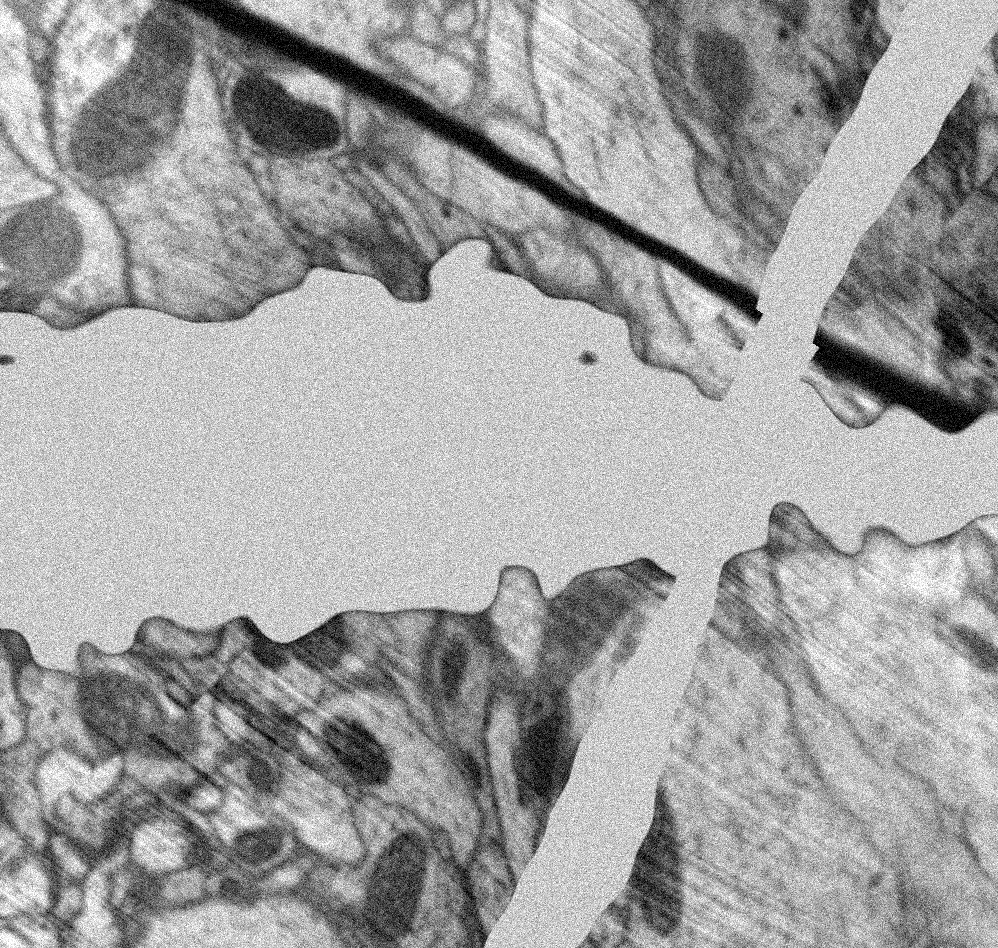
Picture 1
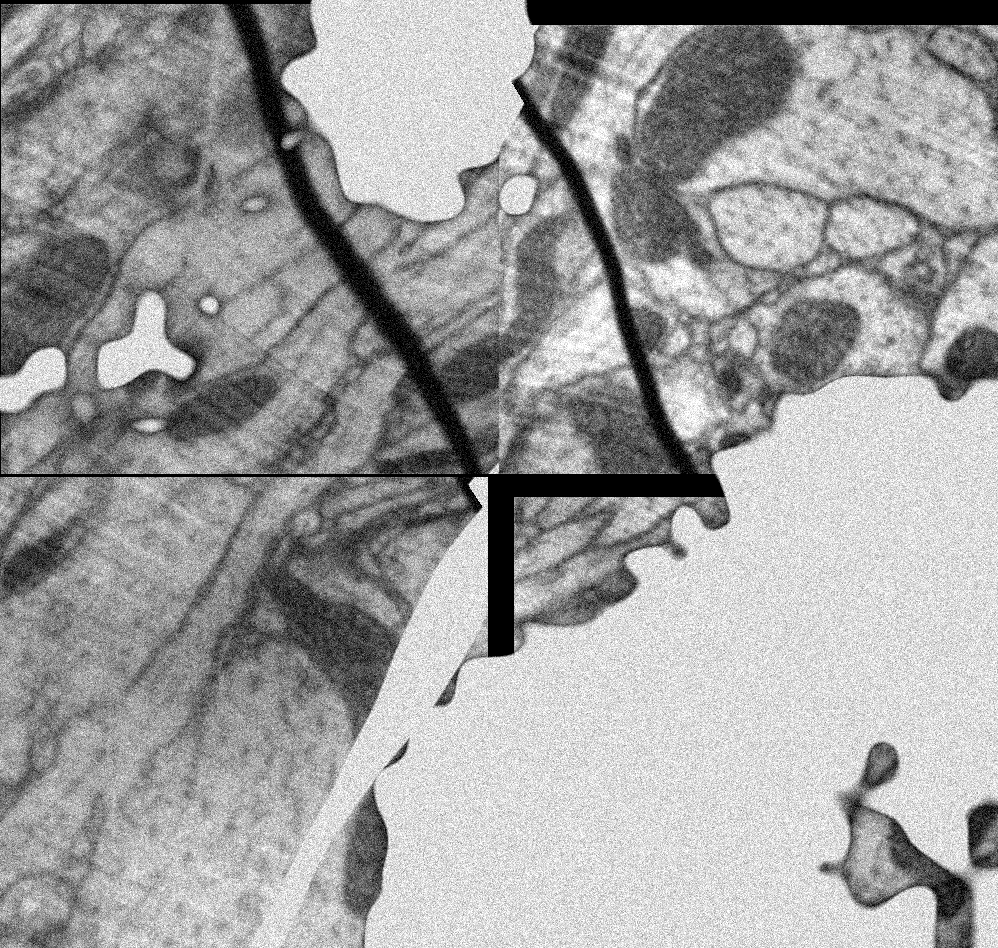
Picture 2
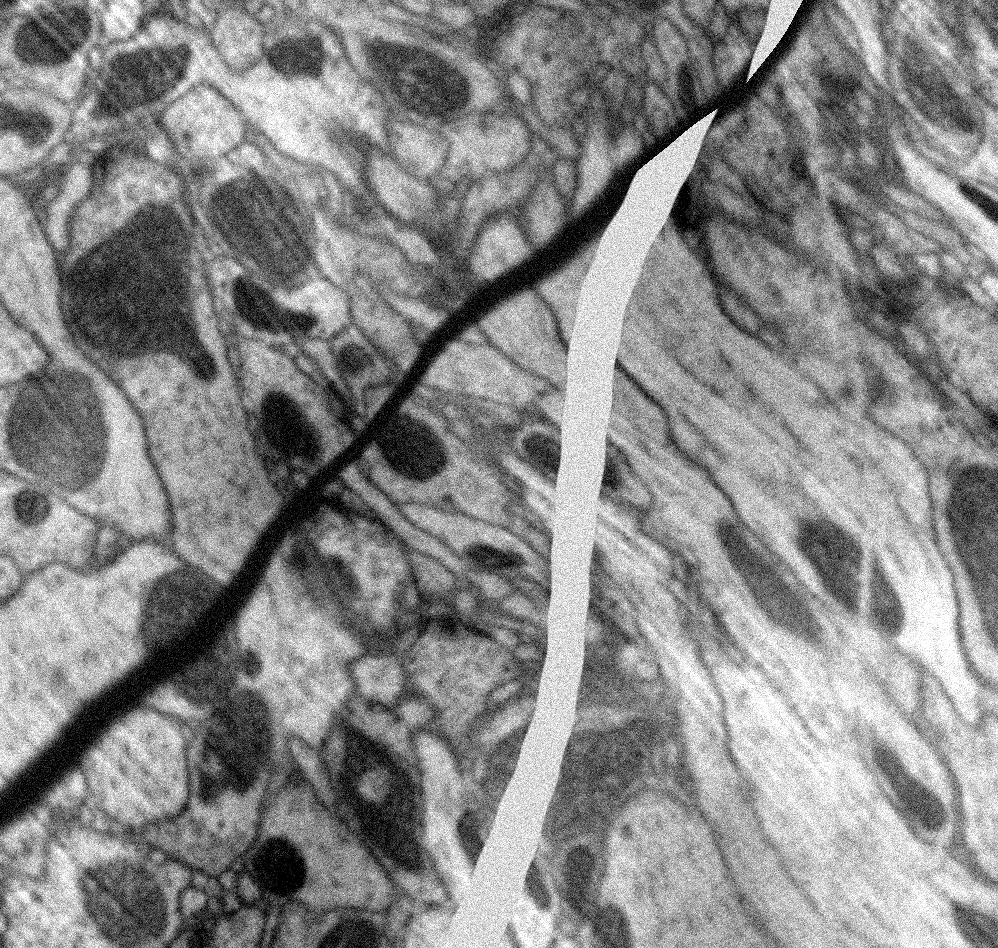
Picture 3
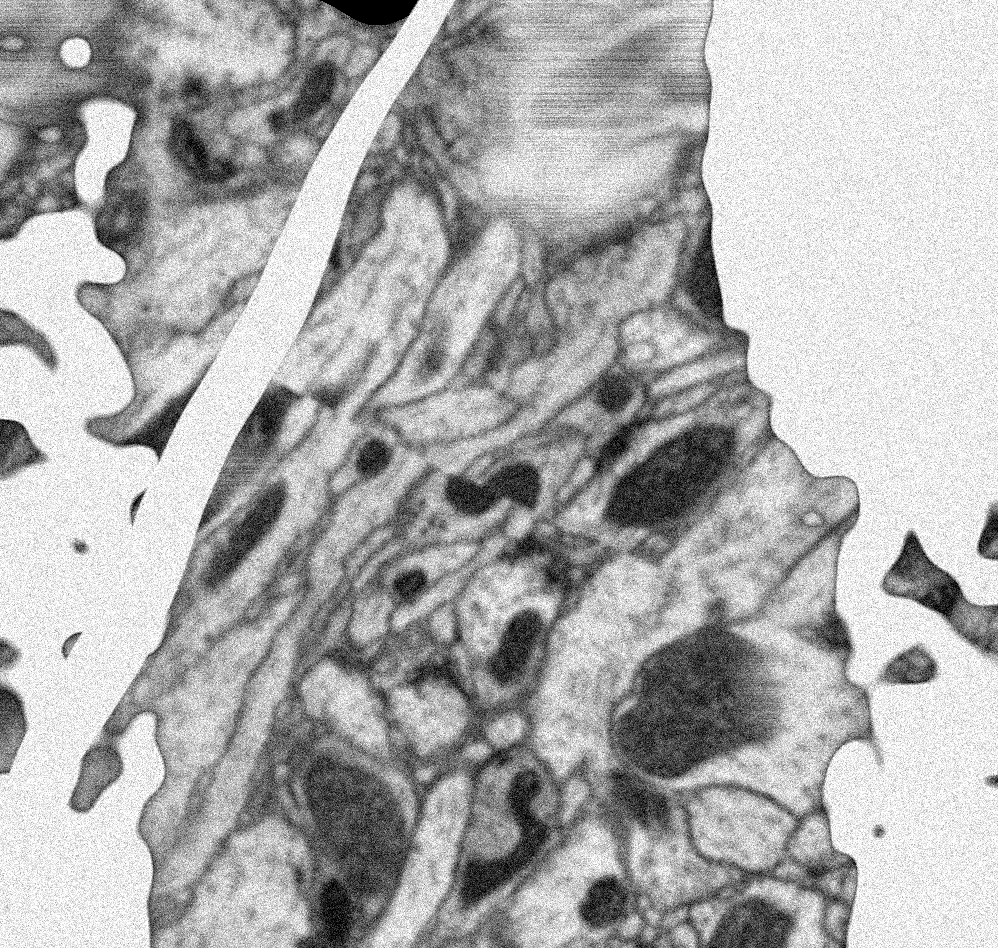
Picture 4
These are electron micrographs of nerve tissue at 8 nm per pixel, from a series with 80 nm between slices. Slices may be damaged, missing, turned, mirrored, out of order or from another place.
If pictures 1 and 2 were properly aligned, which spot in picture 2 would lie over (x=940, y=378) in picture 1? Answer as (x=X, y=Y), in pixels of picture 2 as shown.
(x=176, y=208)

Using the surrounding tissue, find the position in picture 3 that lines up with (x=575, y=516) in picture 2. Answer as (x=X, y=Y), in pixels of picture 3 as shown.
(x=418, y=172)

